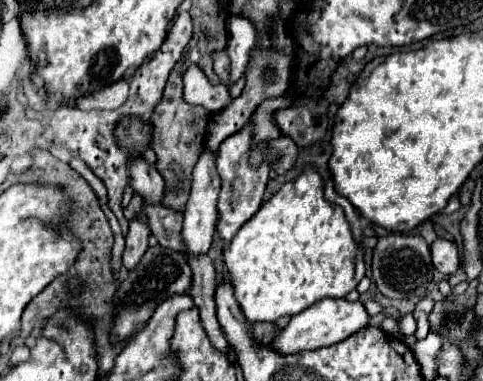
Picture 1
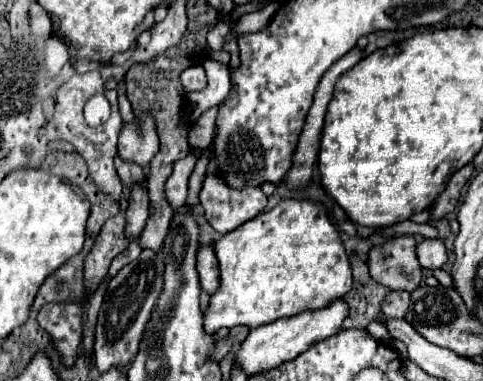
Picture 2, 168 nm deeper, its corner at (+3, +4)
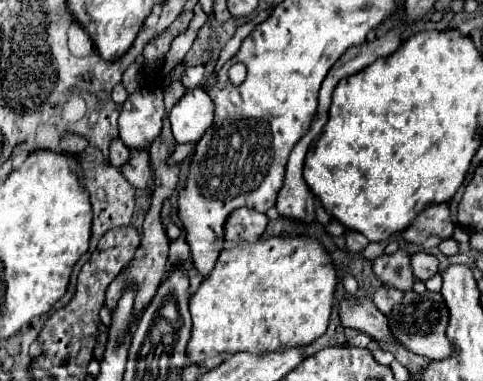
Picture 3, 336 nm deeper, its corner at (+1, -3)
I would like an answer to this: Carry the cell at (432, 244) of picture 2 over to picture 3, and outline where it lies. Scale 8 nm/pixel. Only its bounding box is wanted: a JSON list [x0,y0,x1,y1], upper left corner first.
[411,253,439,281]

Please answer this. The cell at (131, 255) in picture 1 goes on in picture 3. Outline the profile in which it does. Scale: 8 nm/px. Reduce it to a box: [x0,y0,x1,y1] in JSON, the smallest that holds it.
[121,149,151,189]

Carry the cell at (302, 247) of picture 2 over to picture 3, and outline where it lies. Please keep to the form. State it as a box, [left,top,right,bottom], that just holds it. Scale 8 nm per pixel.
[187,237,337,365]

